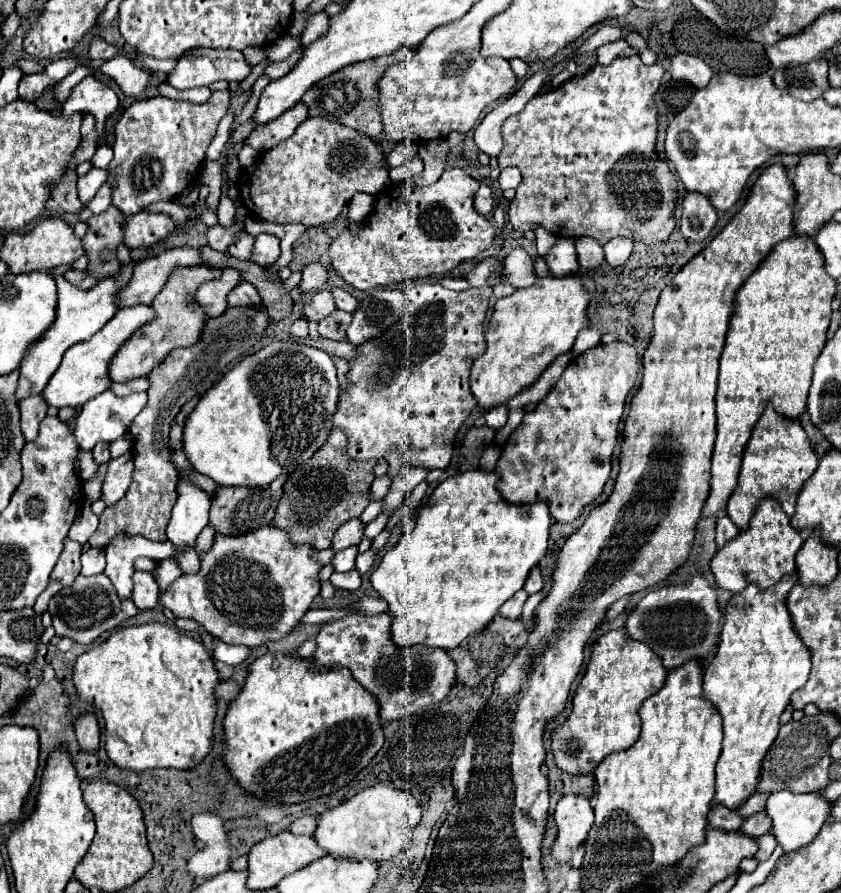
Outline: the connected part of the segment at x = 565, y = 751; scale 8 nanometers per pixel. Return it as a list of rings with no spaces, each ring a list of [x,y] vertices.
[[[624,630],[600,636],[592,646],[586,674],[574,692],[572,714],[552,734],[556,766],[572,776],[584,776],[592,774],[608,754],[630,748],[640,736],[638,706],[664,686],[666,676],[668,670],[662,666],[660,656],[624,634]]]

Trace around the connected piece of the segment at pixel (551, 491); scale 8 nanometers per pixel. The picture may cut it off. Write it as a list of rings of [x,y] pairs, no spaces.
[[[626,342],[598,344],[584,354],[578,354],[564,370],[558,384],[550,394],[536,404],[536,408],[524,414],[520,426],[510,434],[498,464],[494,468],[500,474],[498,490],[508,504],[532,504],[546,502],[550,516],[556,522],[574,522],[580,518],[584,506],[594,502],[602,492],[612,472],[612,454],[618,440],[618,426],[624,414],[626,396],[636,384],[638,354],[636,348]]]

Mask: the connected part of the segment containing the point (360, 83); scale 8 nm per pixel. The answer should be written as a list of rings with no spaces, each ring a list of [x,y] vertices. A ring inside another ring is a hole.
[[[404,46],[390,56],[372,58],[368,62],[356,62],[352,66],[346,66],[344,70],[338,70],[336,74],[330,74],[328,78],[324,78],[324,82],[316,82],[316,86],[312,86],[308,94],[304,94],[302,102],[308,106],[310,116],[320,116],[330,122],[340,122],[372,138],[378,138],[382,134],[382,122],[380,122],[380,102],[378,102],[380,94],[376,90],[376,82],[388,66],[414,58],[414,54],[416,54],[416,48]]]

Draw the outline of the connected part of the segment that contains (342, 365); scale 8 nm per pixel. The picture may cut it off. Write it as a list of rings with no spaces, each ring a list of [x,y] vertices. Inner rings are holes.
[[[333,356],[331,357],[331,359],[333,360],[337,370],[337,377],[340,385],[340,395],[341,395],[343,391],[347,388],[348,381],[346,378],[346,374],[349,370],[349,366],[346,360],[342,358],[336,358],[335,356]]]

